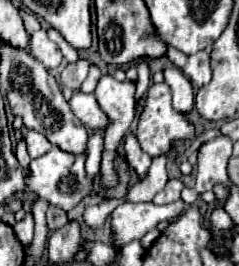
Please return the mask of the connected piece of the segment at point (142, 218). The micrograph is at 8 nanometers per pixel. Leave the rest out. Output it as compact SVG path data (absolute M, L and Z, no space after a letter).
M179 198L171 204L157 206L153 202L123 202L113 210L115 244L123 246L135 238L143 238L159 222L171 222L183 214L187 204Z

